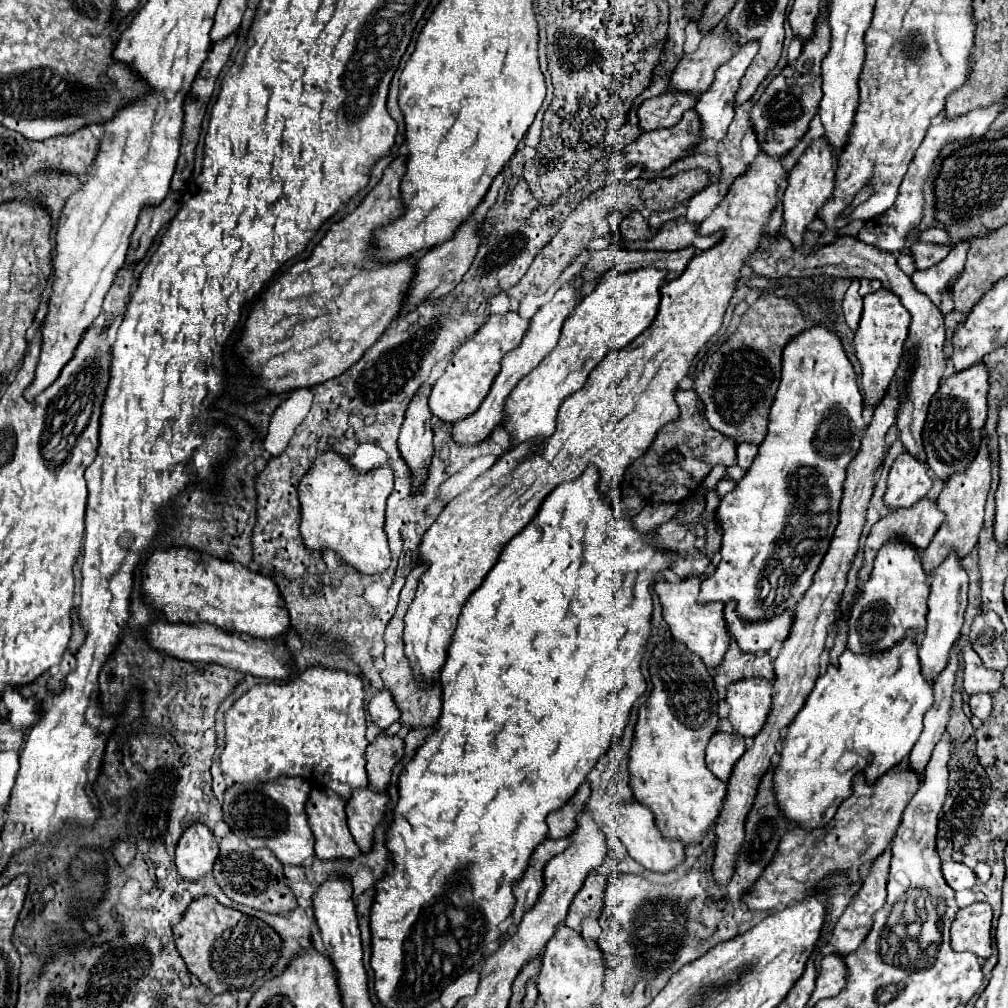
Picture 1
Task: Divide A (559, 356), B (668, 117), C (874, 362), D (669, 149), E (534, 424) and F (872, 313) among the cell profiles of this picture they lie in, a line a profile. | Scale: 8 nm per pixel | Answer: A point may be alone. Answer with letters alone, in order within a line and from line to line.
A E
B
C F
D

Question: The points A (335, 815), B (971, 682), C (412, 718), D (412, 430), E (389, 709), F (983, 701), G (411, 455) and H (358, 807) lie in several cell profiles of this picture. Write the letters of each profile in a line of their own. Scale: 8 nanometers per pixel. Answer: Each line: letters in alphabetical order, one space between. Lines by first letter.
A
B
C
D G
E
F
H

